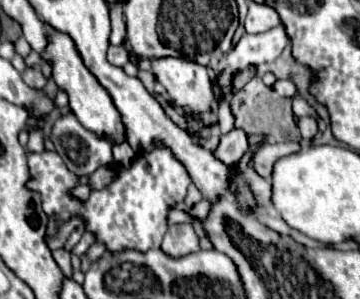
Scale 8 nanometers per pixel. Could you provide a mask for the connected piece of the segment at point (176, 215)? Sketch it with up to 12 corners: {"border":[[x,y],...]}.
{"border":[[187,203],[171,209],[171,223],[197,221]]}

